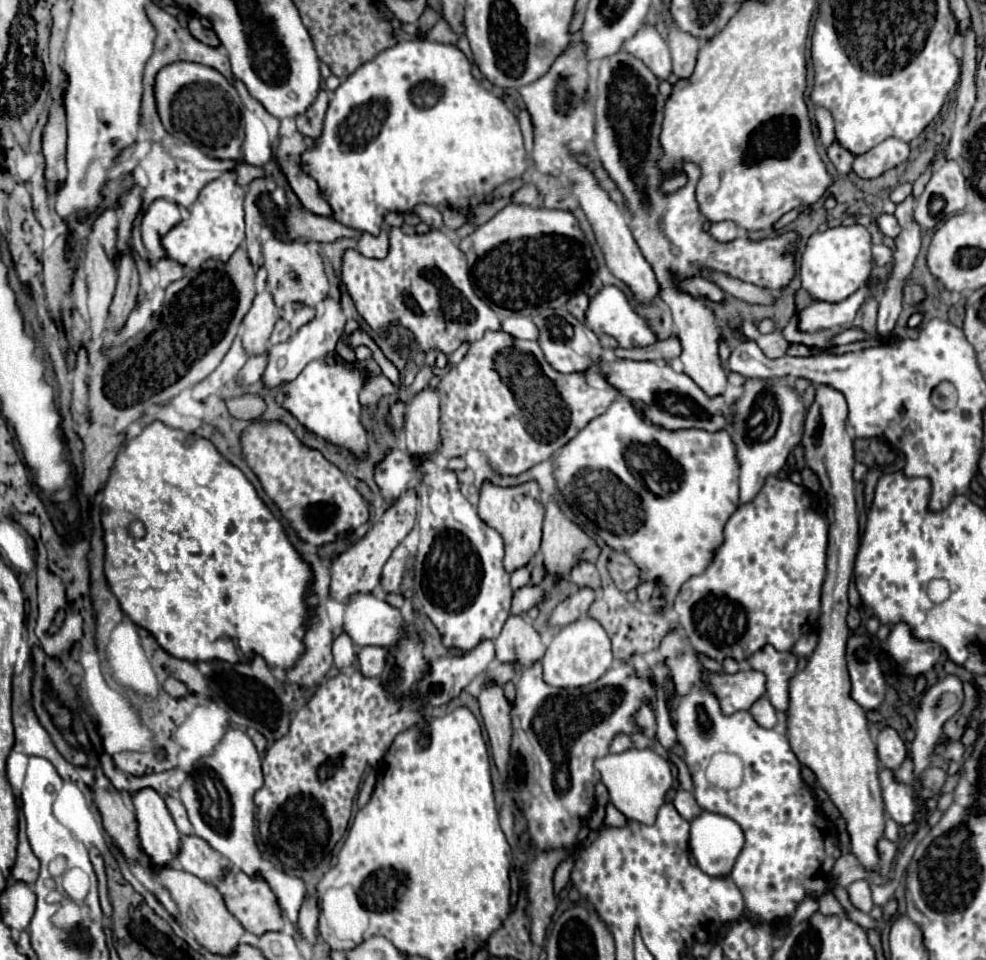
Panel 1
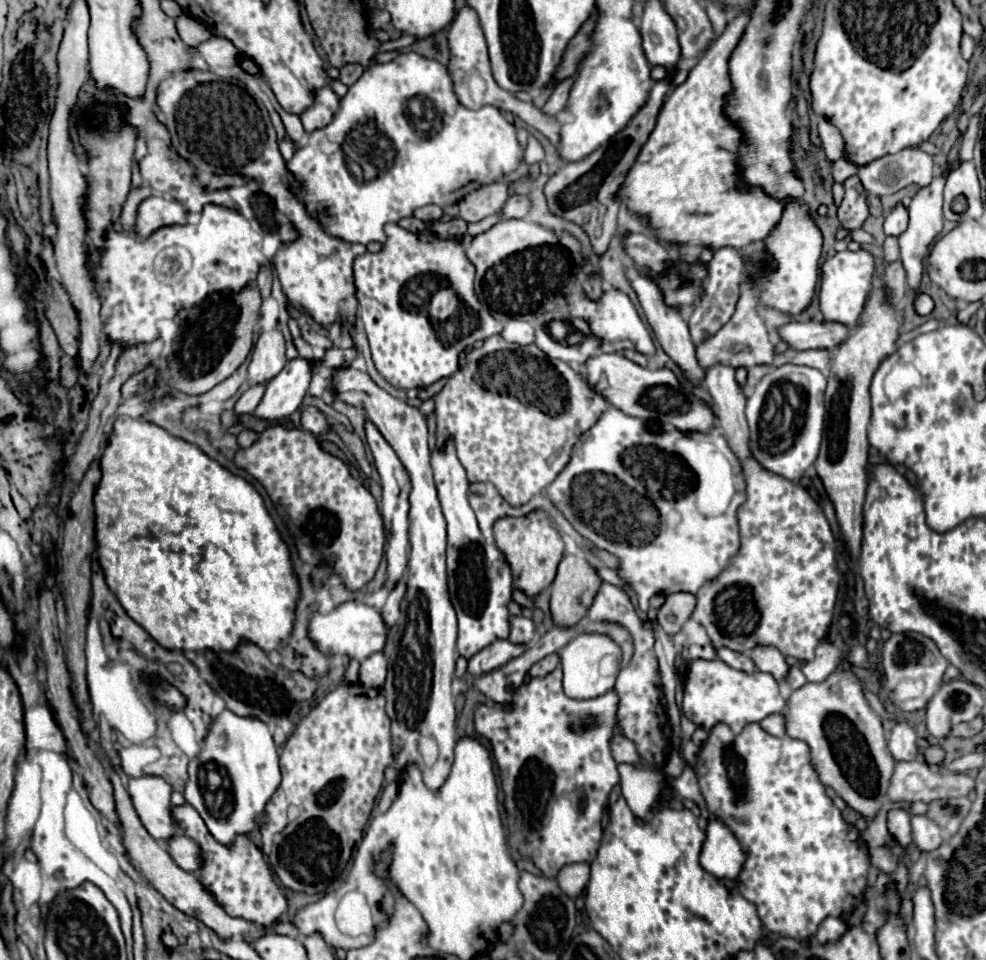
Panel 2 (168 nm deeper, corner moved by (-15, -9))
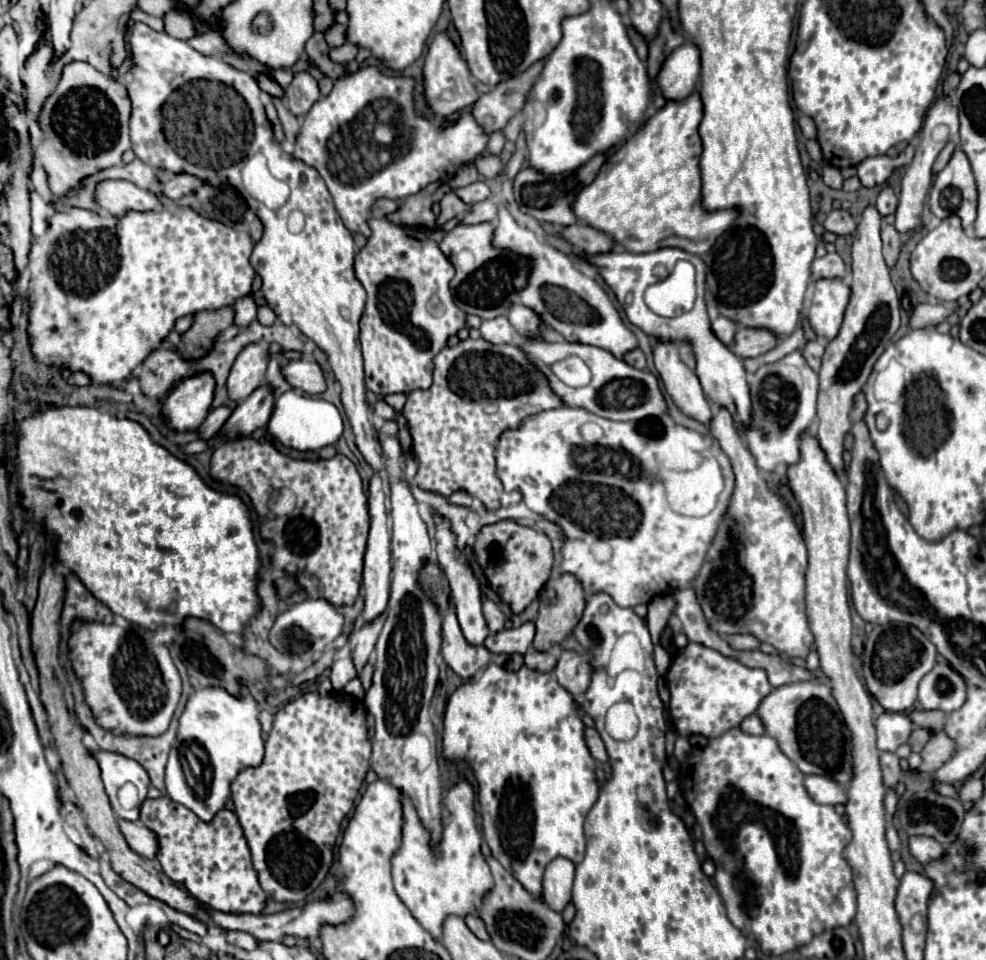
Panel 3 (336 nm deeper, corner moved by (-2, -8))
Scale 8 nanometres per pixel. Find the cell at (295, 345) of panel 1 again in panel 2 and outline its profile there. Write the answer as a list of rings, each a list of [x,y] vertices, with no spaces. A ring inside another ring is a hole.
[[[304,358],[290,360],[282,372],[266,384],[266,392],[254,410],[258,420],[282,420],[292,416],[308,390],[310,384],[310,362]]]

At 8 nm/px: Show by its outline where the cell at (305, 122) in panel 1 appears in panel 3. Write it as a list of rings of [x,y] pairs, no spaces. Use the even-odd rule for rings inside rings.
[[[305,71],[297,73],[291,85],[287,87],[287,97],[289,97],[289,111],[293,115],[305,115],[319,99],[317,81]]]

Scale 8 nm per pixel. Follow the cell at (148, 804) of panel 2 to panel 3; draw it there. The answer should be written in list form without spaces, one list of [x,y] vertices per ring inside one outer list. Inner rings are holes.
[[[93,753],[99,761],[101,767],[101,777],[105,783],[105,791],[111,799],[111,807],[113,811],[127,821],[137,821],[139,819],[139,807],[141,803],[147,799],[147,791],[151,787],[151,779],[147,775],[147,771],[133,759],[127,759],[119,753]],[[125,783],[135,783],[135,787],[139,789],[139,803],[135,809],[123,809],[119,799],[117,799],[117,791],[125,785]]]

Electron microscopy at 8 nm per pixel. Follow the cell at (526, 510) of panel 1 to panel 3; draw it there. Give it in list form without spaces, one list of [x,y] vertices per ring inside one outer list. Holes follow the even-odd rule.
[[[499,521],[485,525],[475,541],[475,557],[491,581],[491,587],[499,597],[511,605],[513,613],[521,613],[539,593],[543,583],[551,575],[553,547],[547,535],[535,529],[523,527],[515,521]]]

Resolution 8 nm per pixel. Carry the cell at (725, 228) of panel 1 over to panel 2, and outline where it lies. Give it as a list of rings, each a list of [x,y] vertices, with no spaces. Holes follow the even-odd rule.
[[[720,248],[714,252],[712,262],[708,264],[708,280],[704,284],[704,296],[700,300],[700,304],[696,304],[688,326],[690,326],[690,336],[694,344],[702,344],[708,338],[712,338],[732,316],[736,302],[740,298],[740,278],[742,278],[742,270],[744,270],[744,260],[742,260],[742,252],[736,248]]]

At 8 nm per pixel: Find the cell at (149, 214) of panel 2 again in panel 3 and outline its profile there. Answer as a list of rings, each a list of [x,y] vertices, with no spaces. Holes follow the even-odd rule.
[[[103,181],[97,187],[97,207],[101,213],[121,219],[127,211],[159,209],[161,201],[129,181]]]

